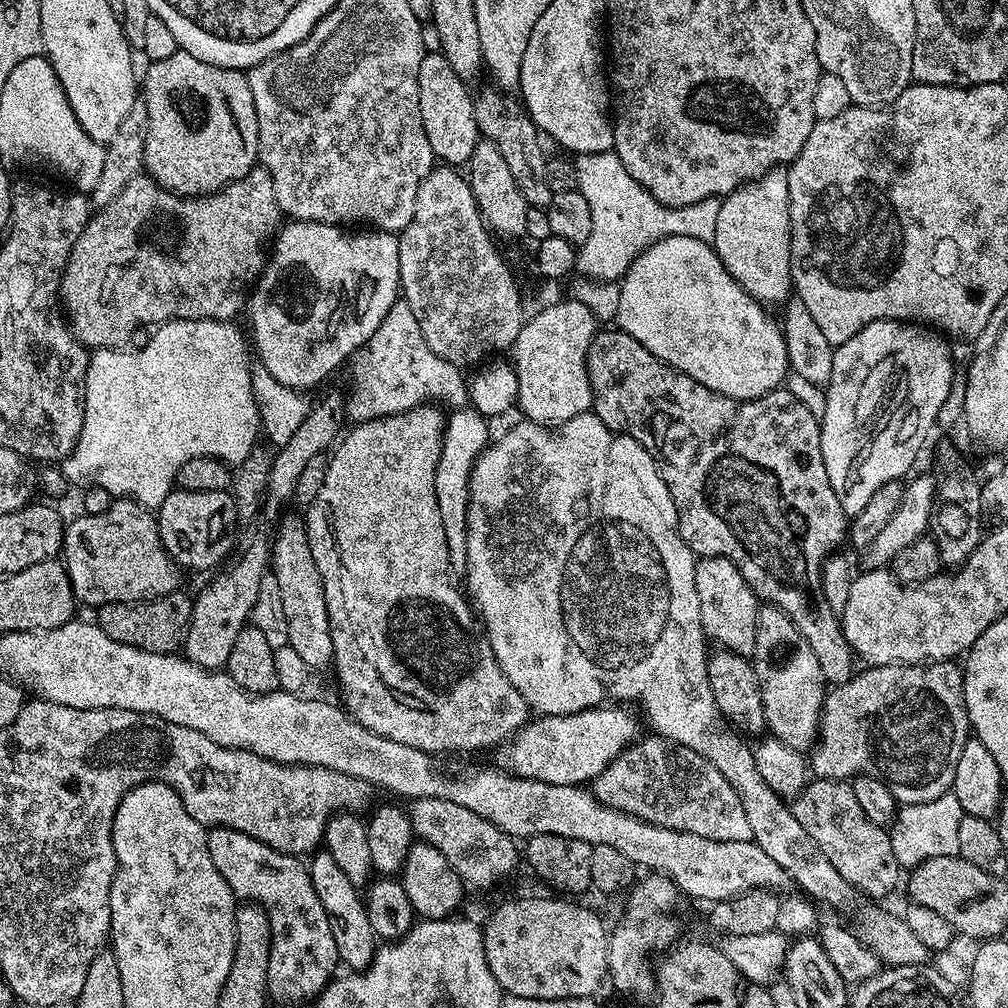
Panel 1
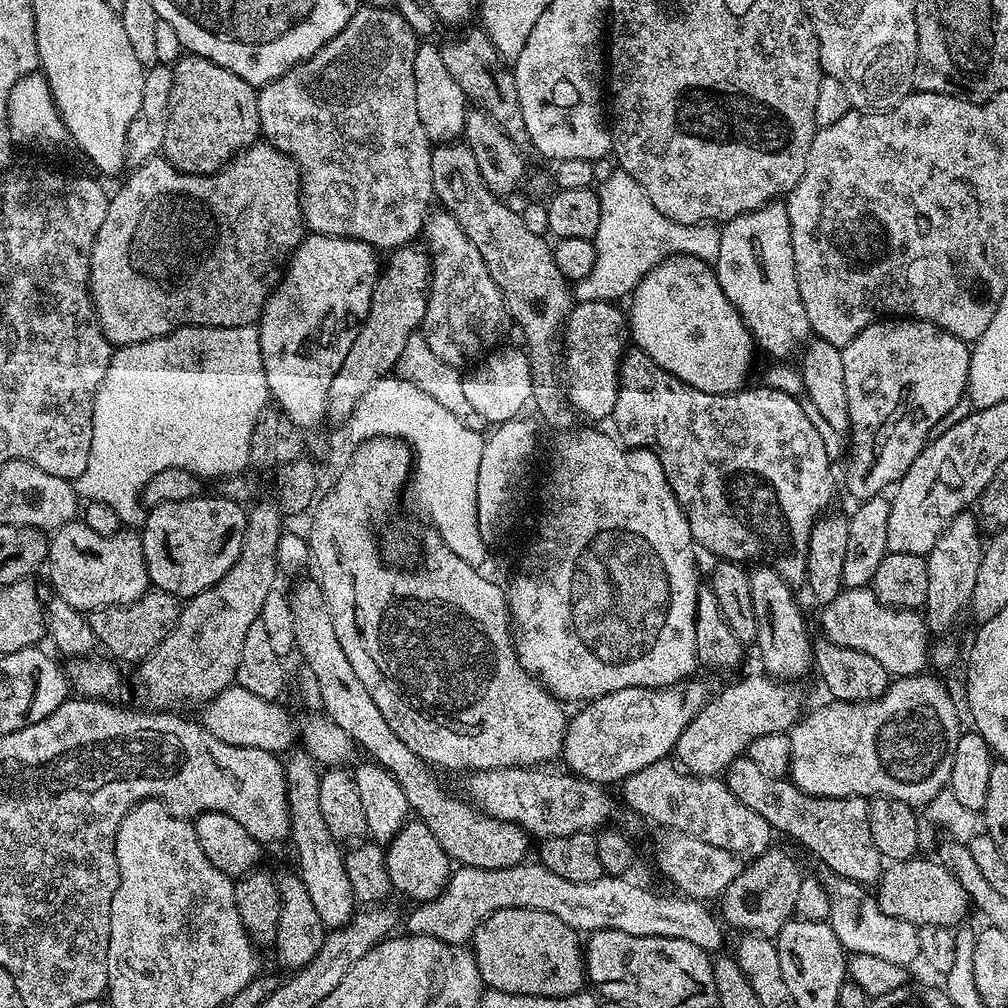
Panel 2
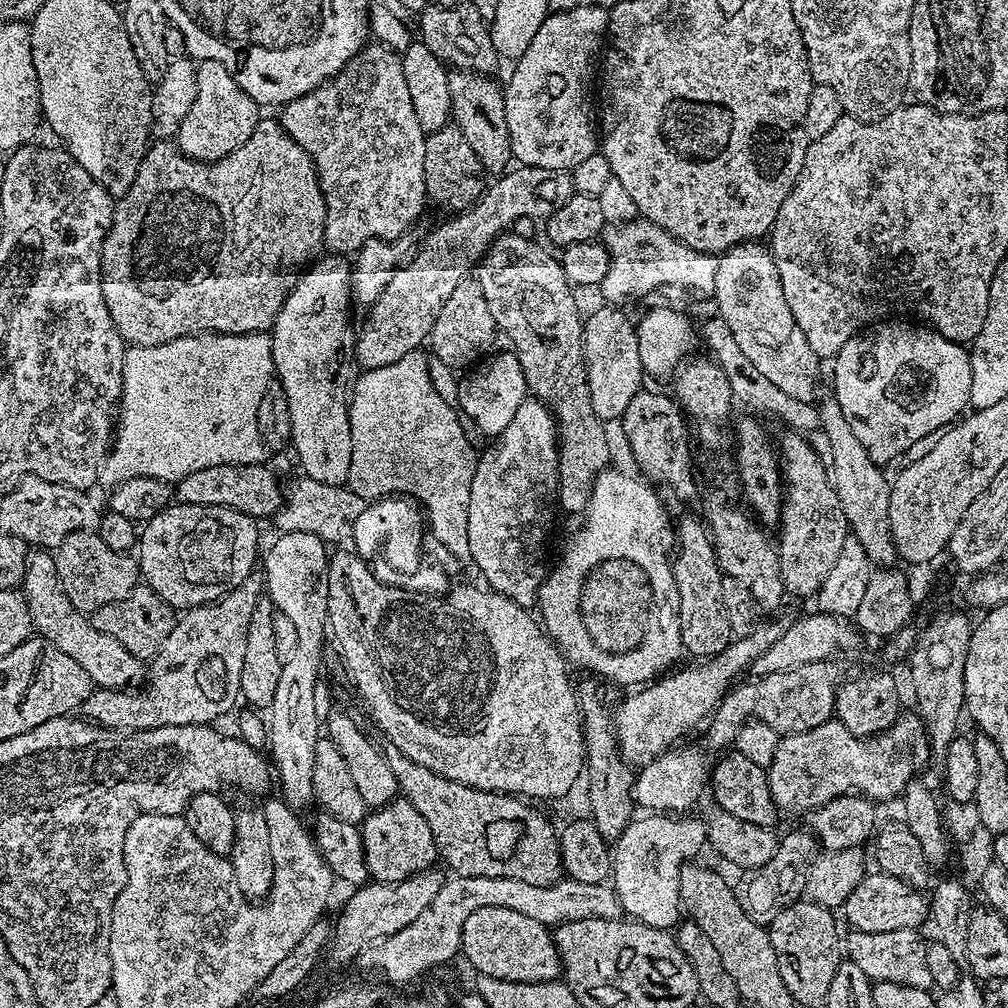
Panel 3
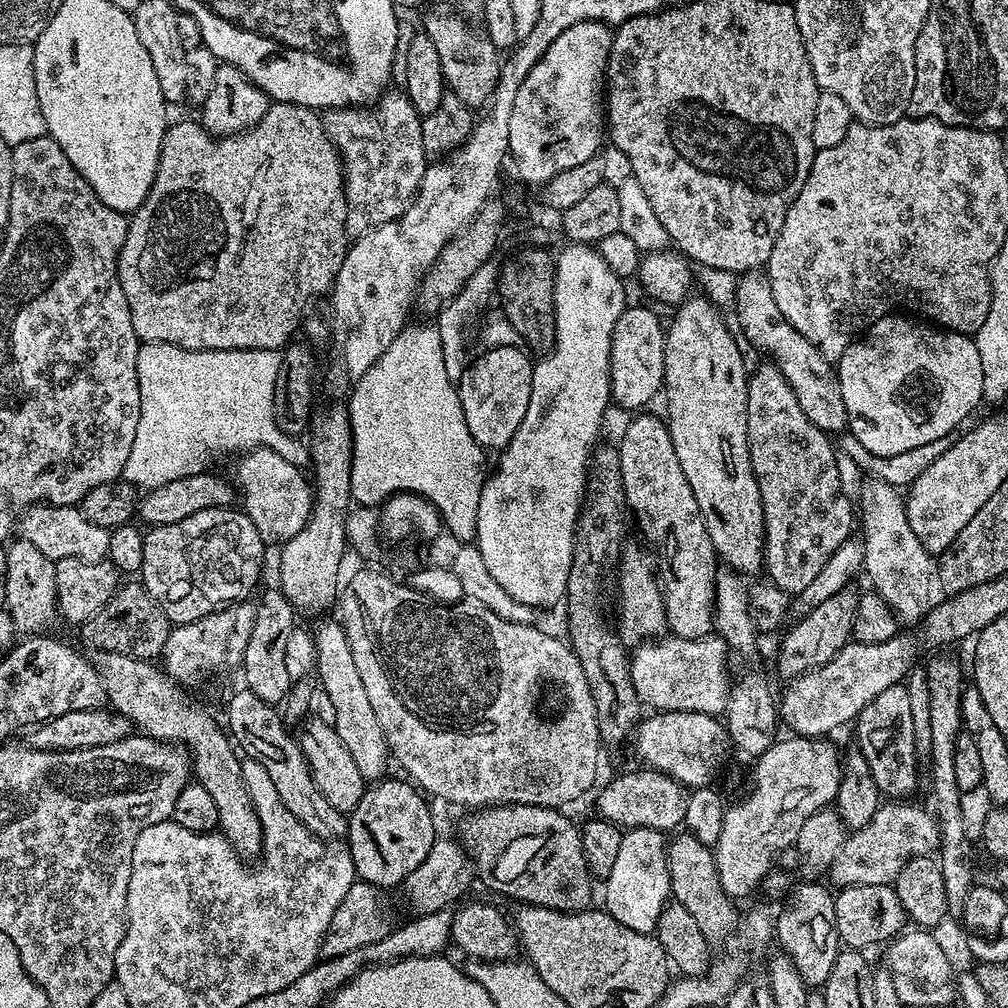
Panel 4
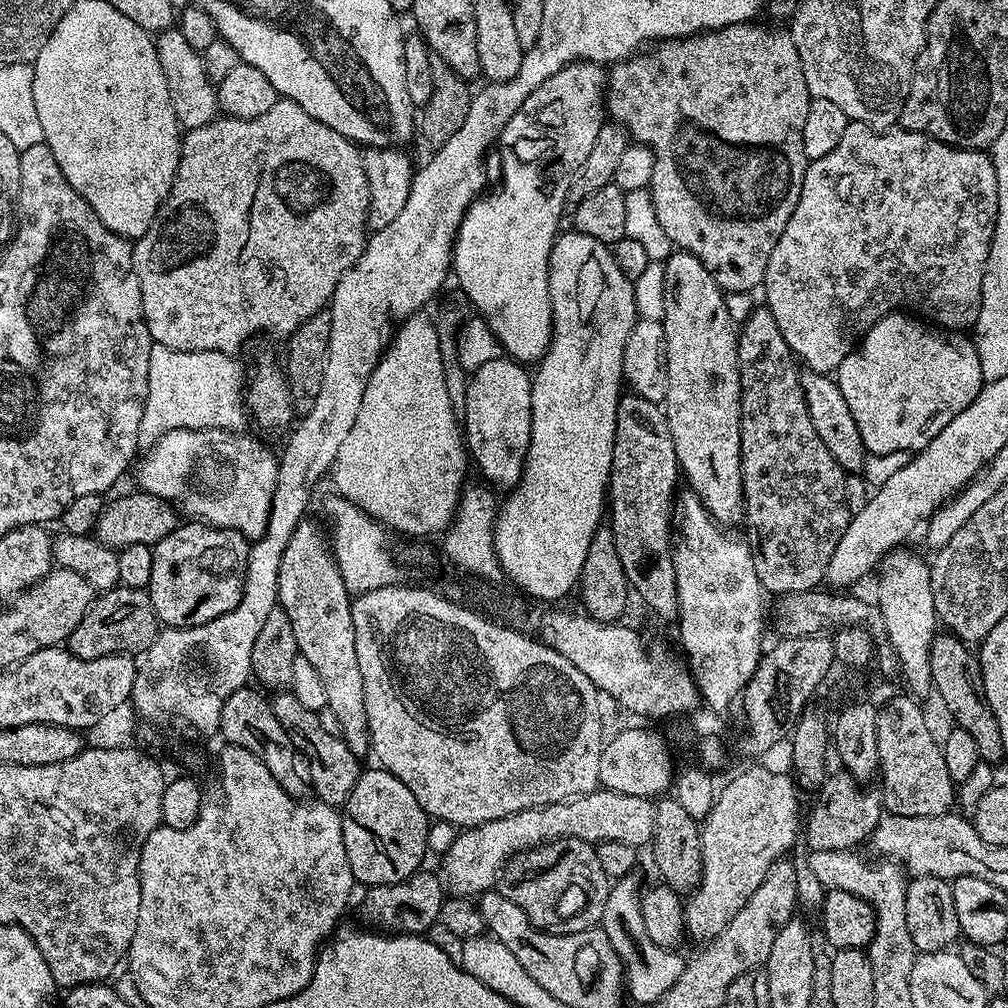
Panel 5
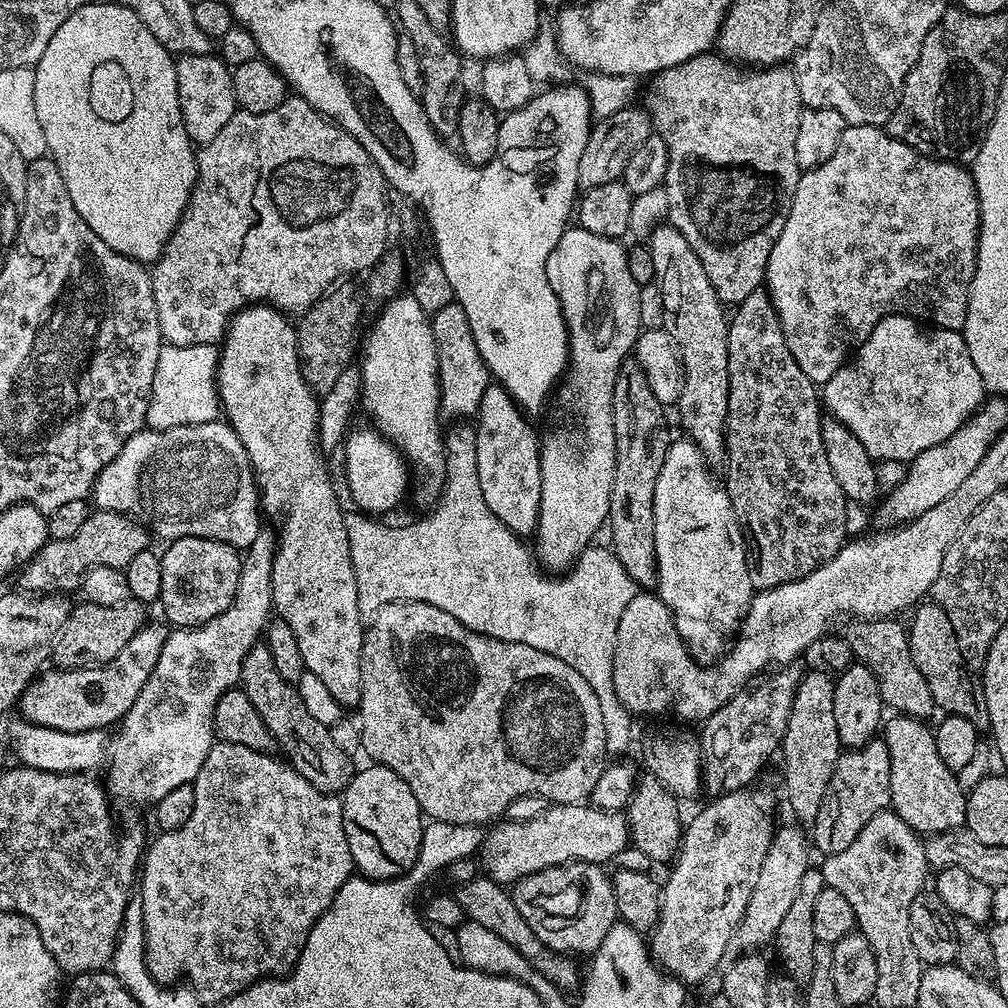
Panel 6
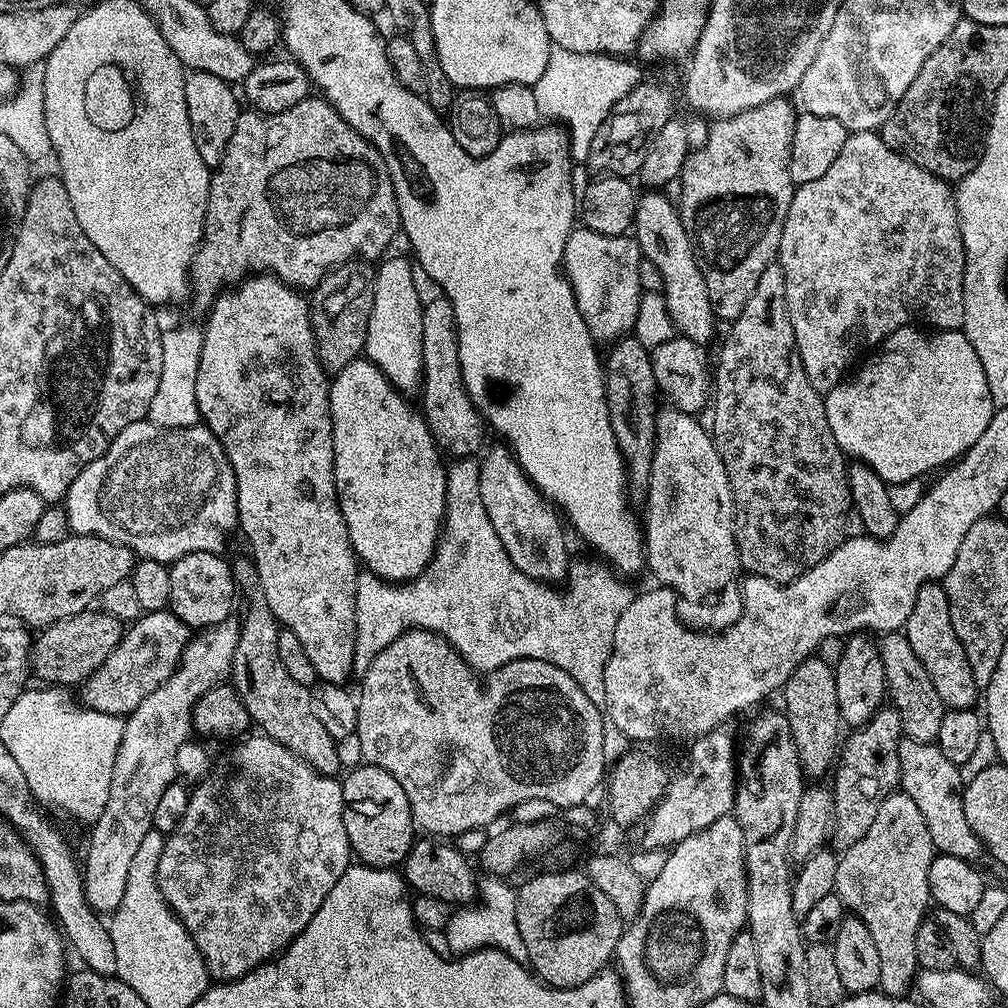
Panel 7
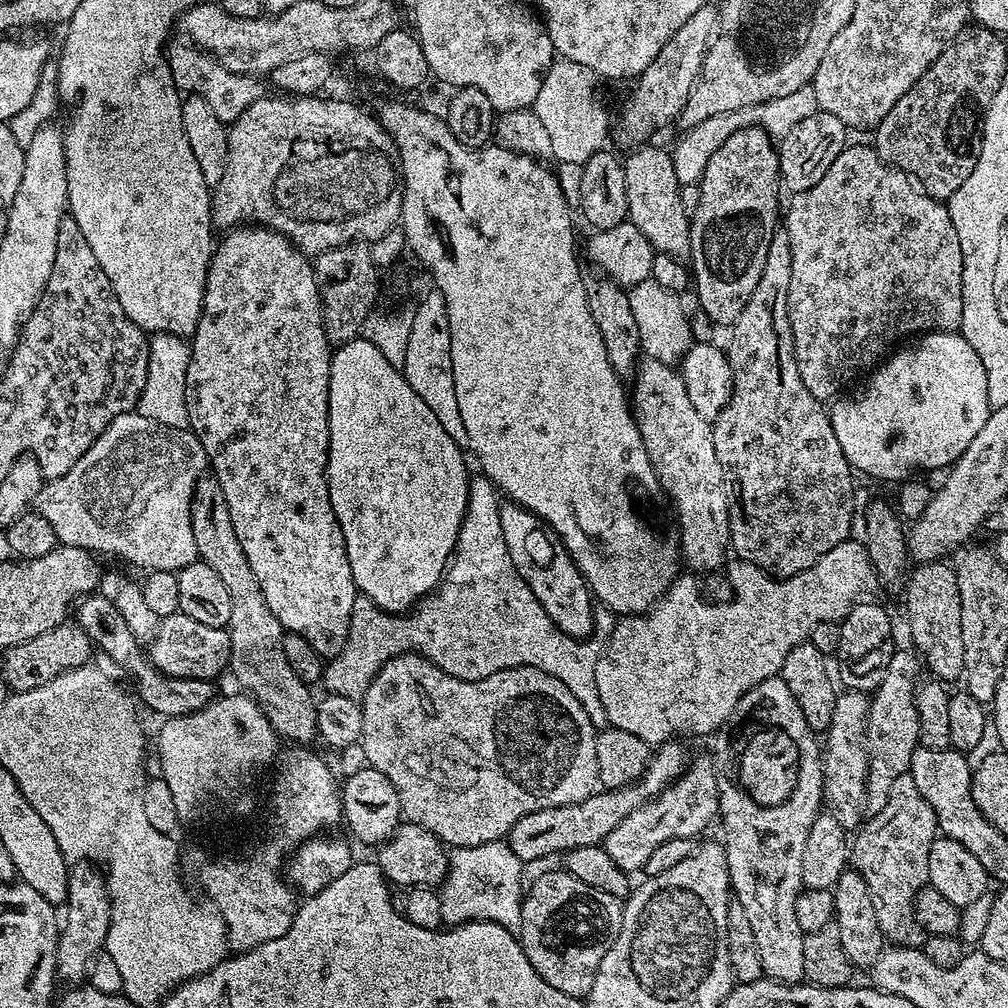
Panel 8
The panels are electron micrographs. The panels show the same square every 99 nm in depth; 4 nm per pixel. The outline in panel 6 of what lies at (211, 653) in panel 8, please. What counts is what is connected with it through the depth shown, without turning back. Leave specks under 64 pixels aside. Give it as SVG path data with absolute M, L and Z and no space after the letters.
M145 623L109 664L94 668L53 667L52 672L41 671L20 695L19 715L31 724L63 732L94 732L108 730L111 724L112 727L119 725L130 706L138 702L138 694L142 694L142 686L146 686L154 666L158 666L158 654L162 654L169 633L169 629L160 624Z

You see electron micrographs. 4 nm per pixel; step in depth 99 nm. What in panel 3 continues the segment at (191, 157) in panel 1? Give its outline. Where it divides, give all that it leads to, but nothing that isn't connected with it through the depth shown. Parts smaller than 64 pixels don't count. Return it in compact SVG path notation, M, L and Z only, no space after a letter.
M212 76L209 80L200 80L198 84L197 97L194 98L189 113L186 114L177 130L174 140L177 145L181 144L185 148L183 151L189 157L195 158L201 162L211 162L221 160L228 156L235 148L241 148L256 132L256 129L262 119L261 105L255 104L247 94L236 84L235 79L228 78L223 80L220 76Z

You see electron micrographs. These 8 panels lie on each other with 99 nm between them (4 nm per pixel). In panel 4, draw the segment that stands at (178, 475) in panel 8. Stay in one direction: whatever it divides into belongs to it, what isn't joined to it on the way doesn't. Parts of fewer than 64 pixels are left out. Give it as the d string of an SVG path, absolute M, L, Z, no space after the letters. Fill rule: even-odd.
M254 448L239 457L236 464L235 487L238 496L244 499L242 510L258 526L258 534L262 534L265 545L283 545L285 540L294 538L312 513L314 488L309 477L299 468L282 458L269 448ZM308 479L308 480L307 480ZM240 487L240 488L239 488Z

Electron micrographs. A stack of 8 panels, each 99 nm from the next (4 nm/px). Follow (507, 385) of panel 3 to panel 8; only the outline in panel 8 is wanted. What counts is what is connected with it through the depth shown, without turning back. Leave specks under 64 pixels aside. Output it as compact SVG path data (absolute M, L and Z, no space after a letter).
M511 502L501 503L500 525L502 538L506 538L506 550L510 550L510 562L514 562L514 570L518 570L522 582L530 586L550 622L554 622L554 626L558 626L558 630L567 636L591 637L594 632L594 597L588 591L584 575L570 558L554 529L521 504Z

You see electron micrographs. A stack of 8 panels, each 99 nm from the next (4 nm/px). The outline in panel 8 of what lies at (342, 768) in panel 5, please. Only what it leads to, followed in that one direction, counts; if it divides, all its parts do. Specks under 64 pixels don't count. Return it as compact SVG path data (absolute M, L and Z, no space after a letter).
M202 478L196 484L196 493L192 496L192 525L194 526L194 542L196 543L197 557L203 563L215 570L218 578L226 582L226 591L230 594L230 622L228 623L228 637L230 638L230 672L236 675L236 680L241 684L243 691L256 701L266 714L270 726L277 737L284 736L296 746L308 746L317 739L316 706L317 701L312 700L313 689L294 674L290 662L286 662L286 653L282 650L284 627L274 618L270 605L266 602L266 594L262 594L262 586L258 586L258 577L250 567L246 553L242 551L242 542L238 542L238 534L234 534L234 522L230 522L230 510L226 506L226 498L220 489L220 483L214 478Z

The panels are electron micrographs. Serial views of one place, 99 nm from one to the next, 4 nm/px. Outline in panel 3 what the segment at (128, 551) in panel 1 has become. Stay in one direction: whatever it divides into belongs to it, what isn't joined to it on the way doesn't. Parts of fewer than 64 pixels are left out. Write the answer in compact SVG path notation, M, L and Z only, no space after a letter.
M99 531L72 532L55 549L56 578L60 589L70 598L74 607L85 614L111 604L113 600L126 598L137 587L138 560L135 555L111 549L100 537Z

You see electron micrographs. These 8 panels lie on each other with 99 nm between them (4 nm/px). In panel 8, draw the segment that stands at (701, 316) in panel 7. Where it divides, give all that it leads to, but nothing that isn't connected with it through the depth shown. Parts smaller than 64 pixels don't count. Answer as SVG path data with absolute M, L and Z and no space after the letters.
M645 146L629 151L623 157L624 177L626 178L626 202L628 220L650 242L650 246L662 254L687 261L692 255L690 250L690 212L684 209L684 200L680 197L682 185L676 173L676 161L673 153L664 148Z

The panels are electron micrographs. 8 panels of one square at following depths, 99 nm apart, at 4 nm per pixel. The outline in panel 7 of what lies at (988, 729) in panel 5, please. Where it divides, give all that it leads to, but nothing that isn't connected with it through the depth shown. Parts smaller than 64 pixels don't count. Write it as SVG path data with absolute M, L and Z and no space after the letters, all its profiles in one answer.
M943 583L924 584L922 590L918 590L914 610L910 610L910 618L902 632L908 637L914 654L918 654L918 662L926 666L926 674L930 674L930 682L934 682L934 690L938 690L938 698L942 698L944 705L948 708L976 708L978 689L974 674L970 674L970 662L966 662L966 650L962 642L958 642L958 634L954 634L954 622L950 622L950 602Z

